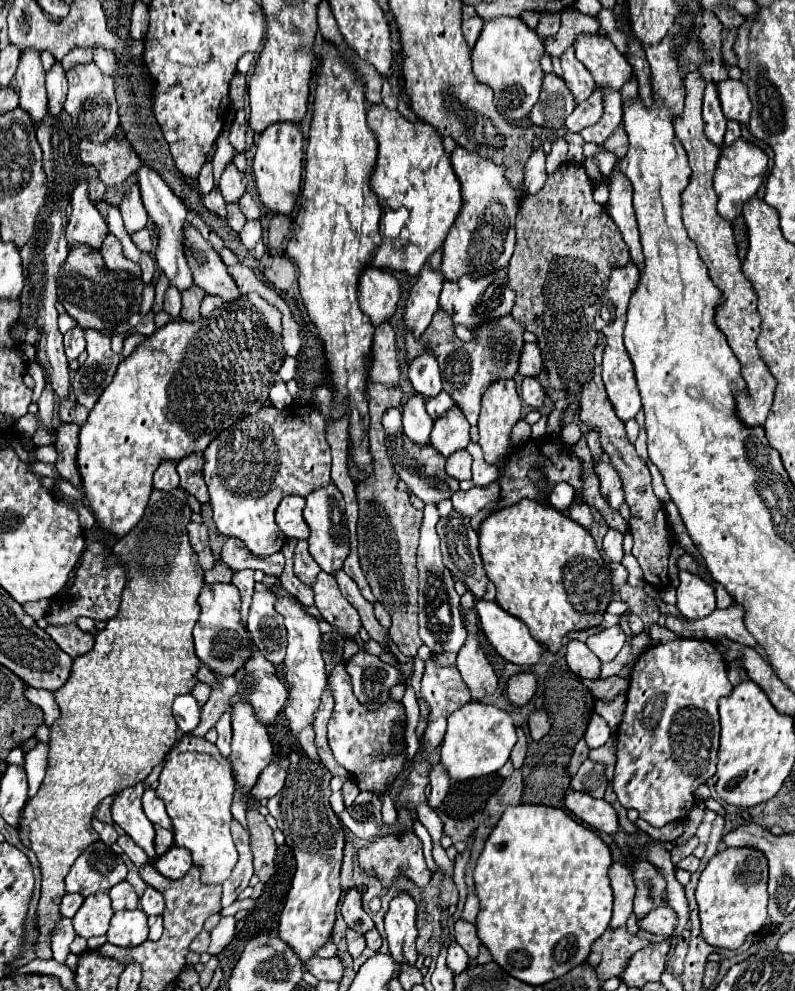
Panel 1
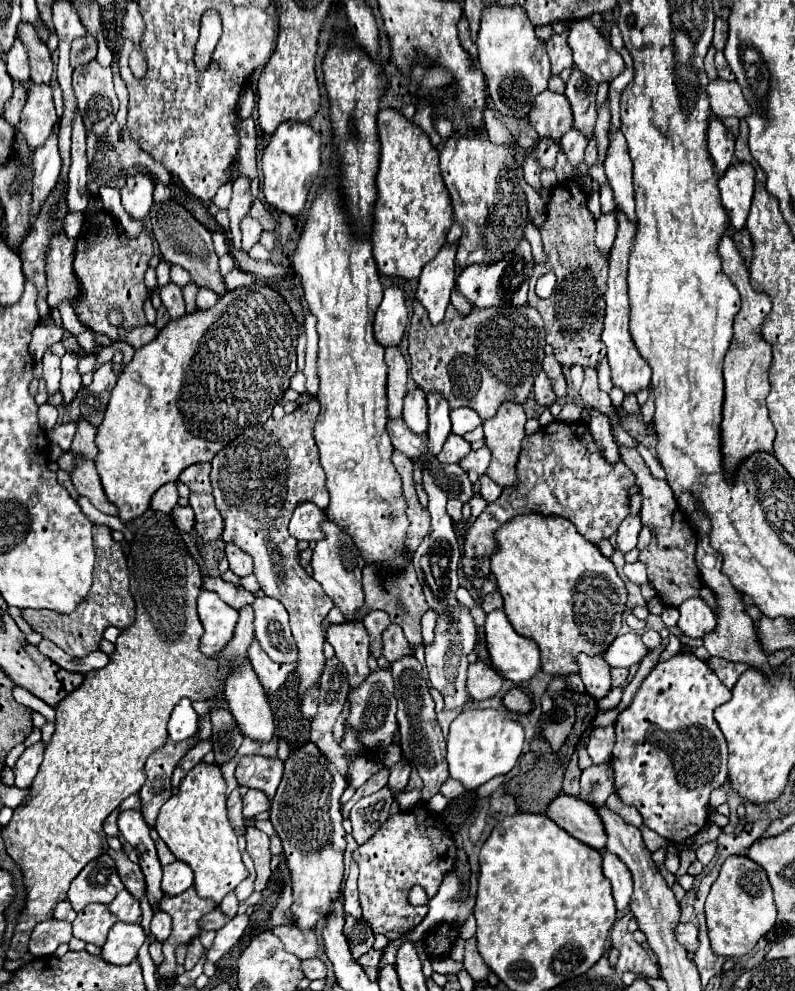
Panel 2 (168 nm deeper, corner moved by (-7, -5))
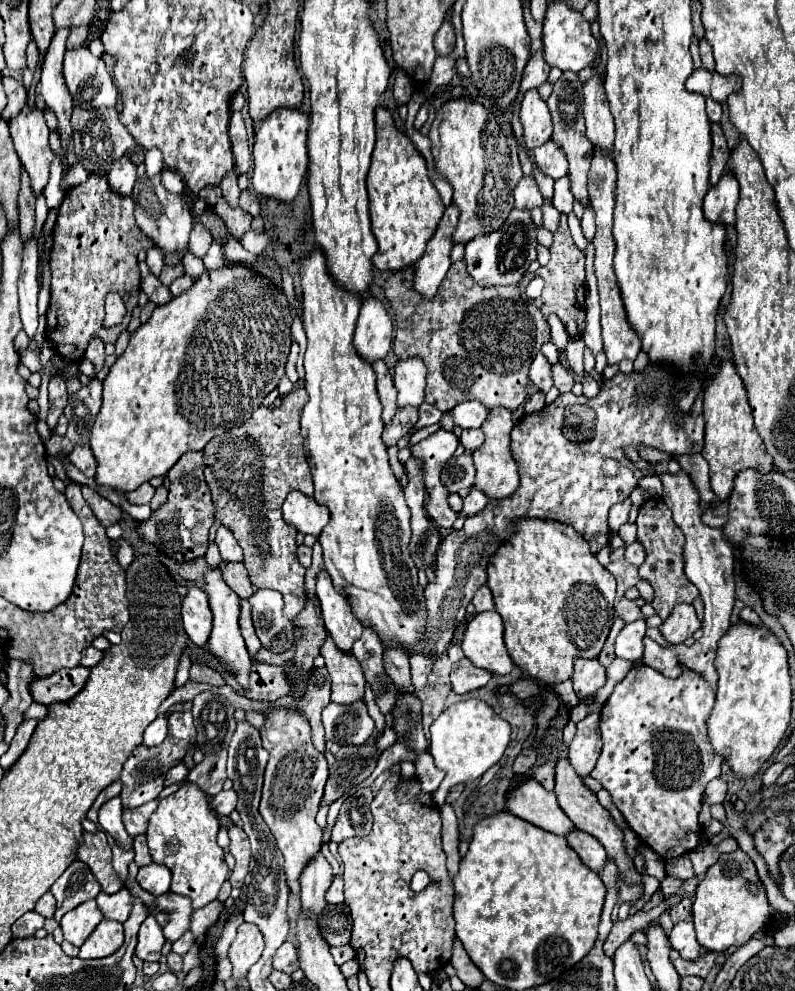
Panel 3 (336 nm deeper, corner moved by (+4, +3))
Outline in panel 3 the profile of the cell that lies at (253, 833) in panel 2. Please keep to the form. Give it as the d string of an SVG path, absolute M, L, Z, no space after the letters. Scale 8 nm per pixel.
M230 826L228 828L230 834L230 854L236 858L236 866L230 872L230 884L232 888L242 888L244 880L250 872L250 840L246 836L246 832L238 826Z

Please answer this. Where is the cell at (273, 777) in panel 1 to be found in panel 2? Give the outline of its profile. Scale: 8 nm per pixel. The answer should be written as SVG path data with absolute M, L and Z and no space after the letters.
M249 790L243 796L243 816L245 818L255 818L259 812L269 810L269 806L271 806L269 798L259 790Z

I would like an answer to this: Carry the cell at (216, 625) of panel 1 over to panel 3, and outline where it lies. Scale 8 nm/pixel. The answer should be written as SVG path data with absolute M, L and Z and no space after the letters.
M190 588L182 602L182 622L190 642L204 648L212 628L212 612L208 604L208 594L202 588Z

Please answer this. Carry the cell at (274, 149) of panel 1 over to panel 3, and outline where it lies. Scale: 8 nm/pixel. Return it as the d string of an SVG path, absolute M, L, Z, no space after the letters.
M278 108L272 112L258 128L254 136L254 174L252 186L256 194L276 198L280 202L292 202L298 192L300 184L308 170L308 116L300 110Z

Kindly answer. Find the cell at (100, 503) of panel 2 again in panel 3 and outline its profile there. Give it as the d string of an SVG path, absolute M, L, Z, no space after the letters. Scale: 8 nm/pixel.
M80 486L82 488L82 496L84 500L90 504L92 512L96 514L96 518L100 520L102 526L110 526L110 524L116 524L122 516L122 510L118 506L114 506L110 500L106 500L104 496L100 496L94 488L88 488L88 486Z

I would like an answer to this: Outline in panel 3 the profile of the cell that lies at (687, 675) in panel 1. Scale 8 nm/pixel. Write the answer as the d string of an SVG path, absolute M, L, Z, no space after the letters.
M642 664L634 666L626 678L616 684L612 696L600 712L600 732L604 746L596 768L592 770L592 778L596 778L610 792L614 806L624 814L630 828L660 858L688 854L702 838L702 828L698 824L702 794L706 784L720 776L722 768L722 758L716 758L706 734L706 718L710 716L714 694L716 692L704 680L704 676L684 664L678 678L668 678L660 670Z

